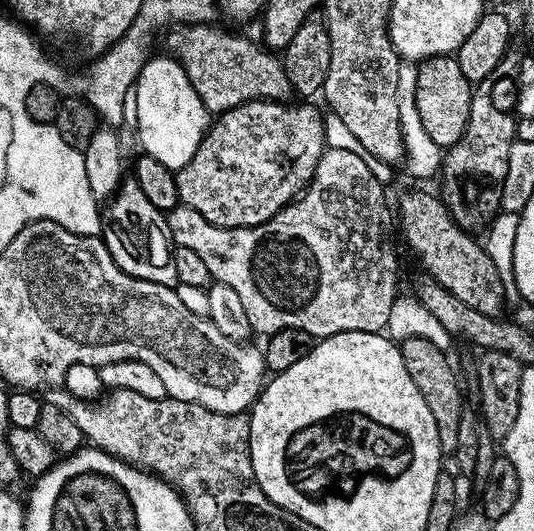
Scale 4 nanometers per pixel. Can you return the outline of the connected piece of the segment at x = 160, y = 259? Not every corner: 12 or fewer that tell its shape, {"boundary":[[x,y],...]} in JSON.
{"boundary":[[123,180],[101,236],[136,279],[178,285],[163,210]]}

